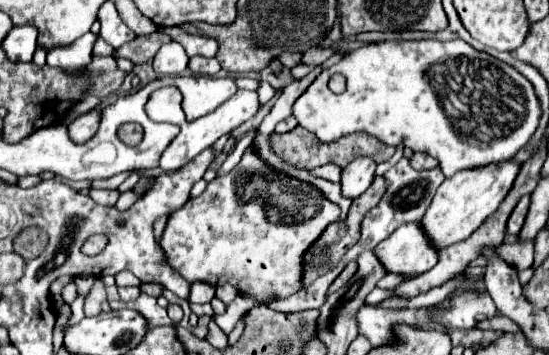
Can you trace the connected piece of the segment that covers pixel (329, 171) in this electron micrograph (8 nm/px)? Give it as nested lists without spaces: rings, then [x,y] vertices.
[[[324,165],[324,167],[316,167],[316,169],[312,169],[310,171],[310,175],[314,175],[314,177],[322,177],[322,179],[326,179],[326,181],[332,181],[332,183],[338,183],[340,181],[340,167],[336,167],[336,165]]]

